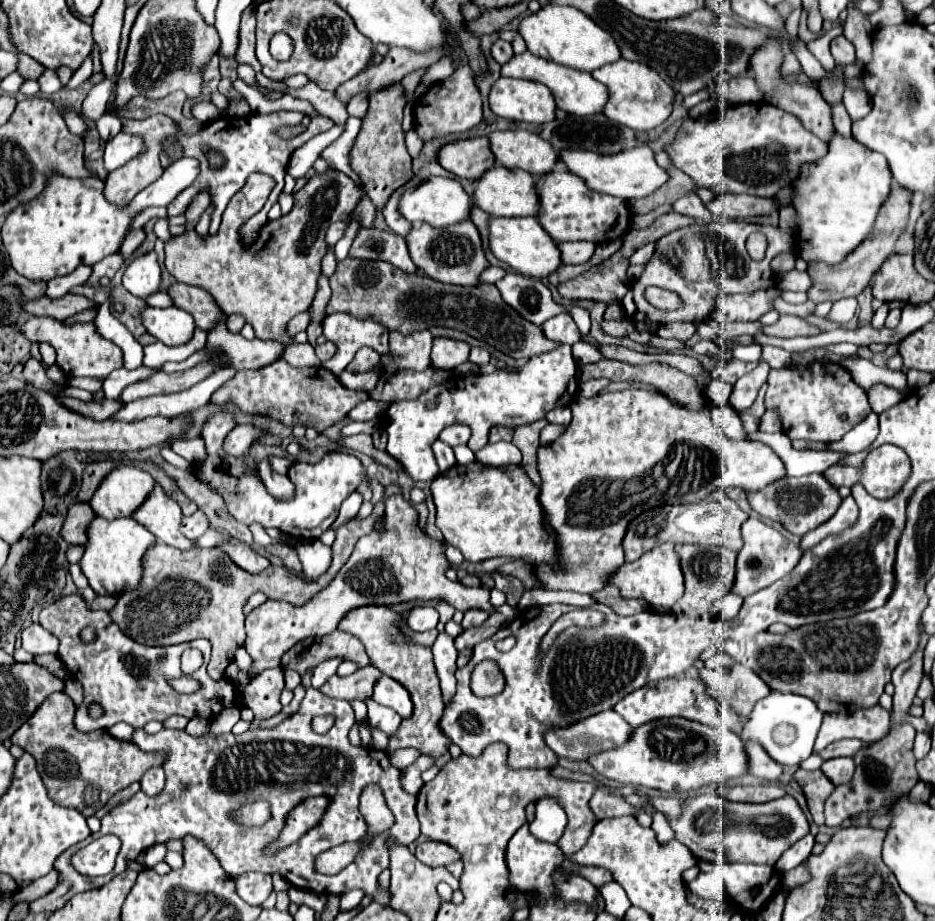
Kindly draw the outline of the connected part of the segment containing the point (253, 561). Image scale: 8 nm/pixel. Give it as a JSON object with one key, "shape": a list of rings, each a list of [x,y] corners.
{"shape":[[[221,542],[219,548],[237,564],[241,566],[241,570],[249,572],[249,574],[259,574],[269,566],[269,560],[263,558],[261,554],[257,554],[253,548],[249,548],[247,544],[237,544],[231,546],[229,542]]]}

